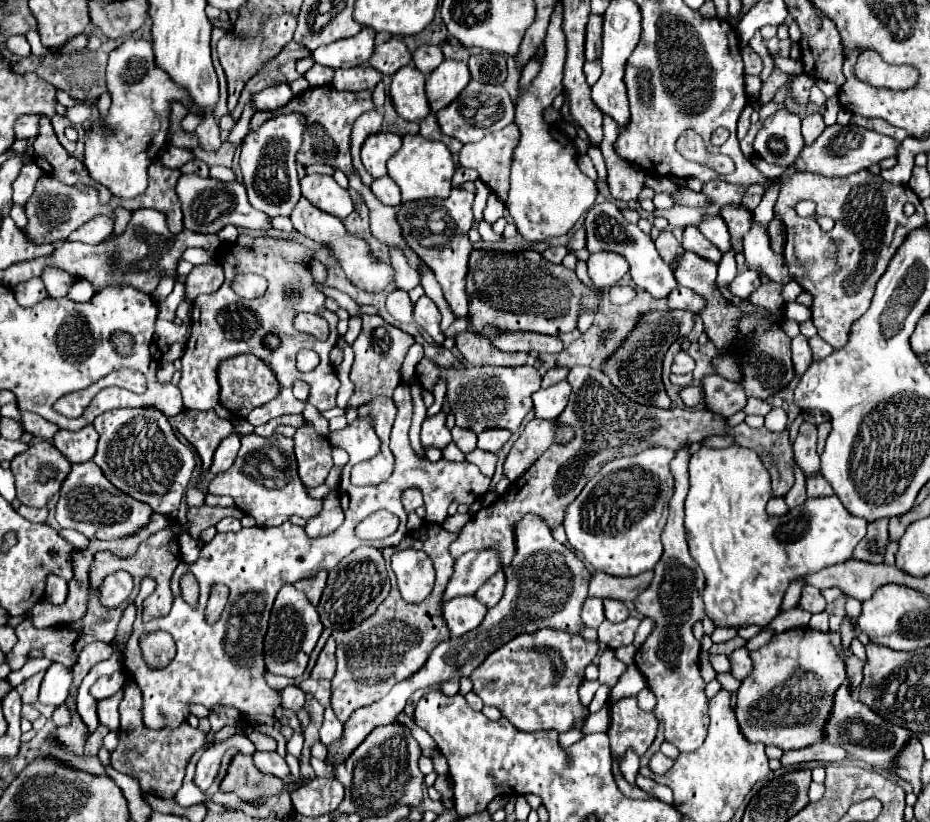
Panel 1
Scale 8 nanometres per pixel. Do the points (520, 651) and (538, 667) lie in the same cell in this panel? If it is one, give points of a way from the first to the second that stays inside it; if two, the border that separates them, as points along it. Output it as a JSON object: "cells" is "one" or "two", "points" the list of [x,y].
{"cells":"one","points":[[533,656]]}

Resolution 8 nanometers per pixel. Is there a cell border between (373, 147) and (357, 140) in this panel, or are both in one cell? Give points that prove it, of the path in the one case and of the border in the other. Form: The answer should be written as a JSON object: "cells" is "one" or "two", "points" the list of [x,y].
{"cells":"two","points":[[375,179],[370,176],[370,173],[364,168],[364,164],[362,164],[361,150],[368,136],[381,131]]}

